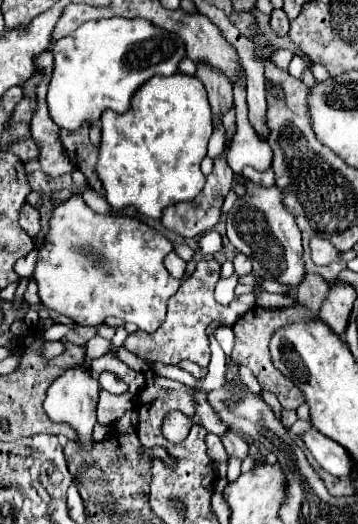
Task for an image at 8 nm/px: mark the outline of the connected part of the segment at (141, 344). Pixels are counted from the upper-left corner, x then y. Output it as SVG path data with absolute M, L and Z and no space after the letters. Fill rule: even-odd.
M204 259L198 261L196 271L182 281L180 289L176 295L168 301L168 315L166 321L154 331L154 333L130 333L124 347L134 353L136 357L148 359L148 361L162 361L162 363L172 363L178 365L182 359L194 361L200 367L208 367L210 361L210 347L206 339L206 327L216 321L238 321L240 315L244 315L248 309L254 307L254 297L236 297L232 305L222 307L214 299L214 285L220 277L220 263L214 259Z

